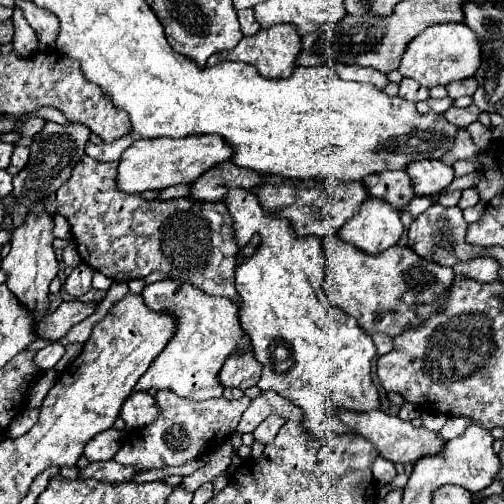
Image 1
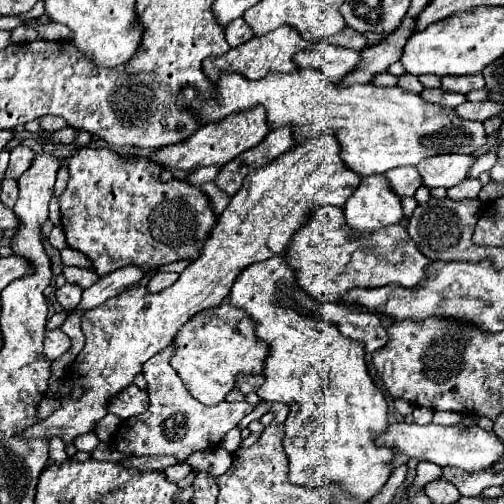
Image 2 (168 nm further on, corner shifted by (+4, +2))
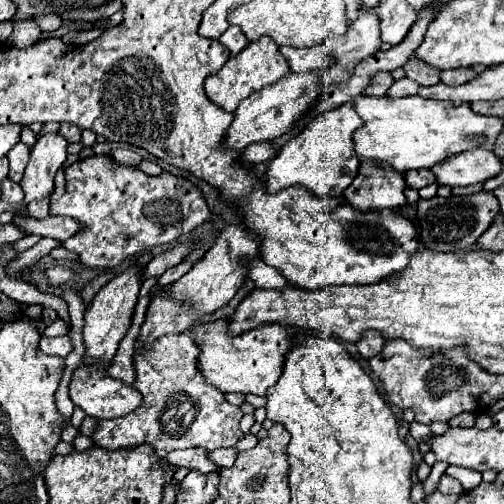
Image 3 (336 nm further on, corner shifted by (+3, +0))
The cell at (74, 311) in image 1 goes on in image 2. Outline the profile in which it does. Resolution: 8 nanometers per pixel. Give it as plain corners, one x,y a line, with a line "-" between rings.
128,266
128,268
114,270
112,274
98,278
96,284
92,284
90,288
84,290
82,302
80,302
80,306
76,310
96,308
102,302
106,302
106,300
122,294
126,288
138,284
142,278
144,278
144,270
140,270
138,266

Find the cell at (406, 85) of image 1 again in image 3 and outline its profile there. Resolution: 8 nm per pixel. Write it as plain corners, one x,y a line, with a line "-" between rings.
401,78
397,80
391,88
389,88
389,96
397,96
397,98
403,98
403,96
413,96
419,92
419,84
415,80
409,80
409,78

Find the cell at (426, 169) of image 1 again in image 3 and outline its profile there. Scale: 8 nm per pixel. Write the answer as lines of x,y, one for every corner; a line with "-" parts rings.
489,150
461,152
441,164
435,164
431,172
443,186
471,186
497,176
501,172
501,160
497,160

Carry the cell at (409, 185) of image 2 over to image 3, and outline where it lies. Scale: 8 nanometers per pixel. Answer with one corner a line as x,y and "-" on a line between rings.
409,170
405,172
405,184
407,188
413,188
413,190
419,190
427,184
433,184
435,182
435,176
429,172
429,170

